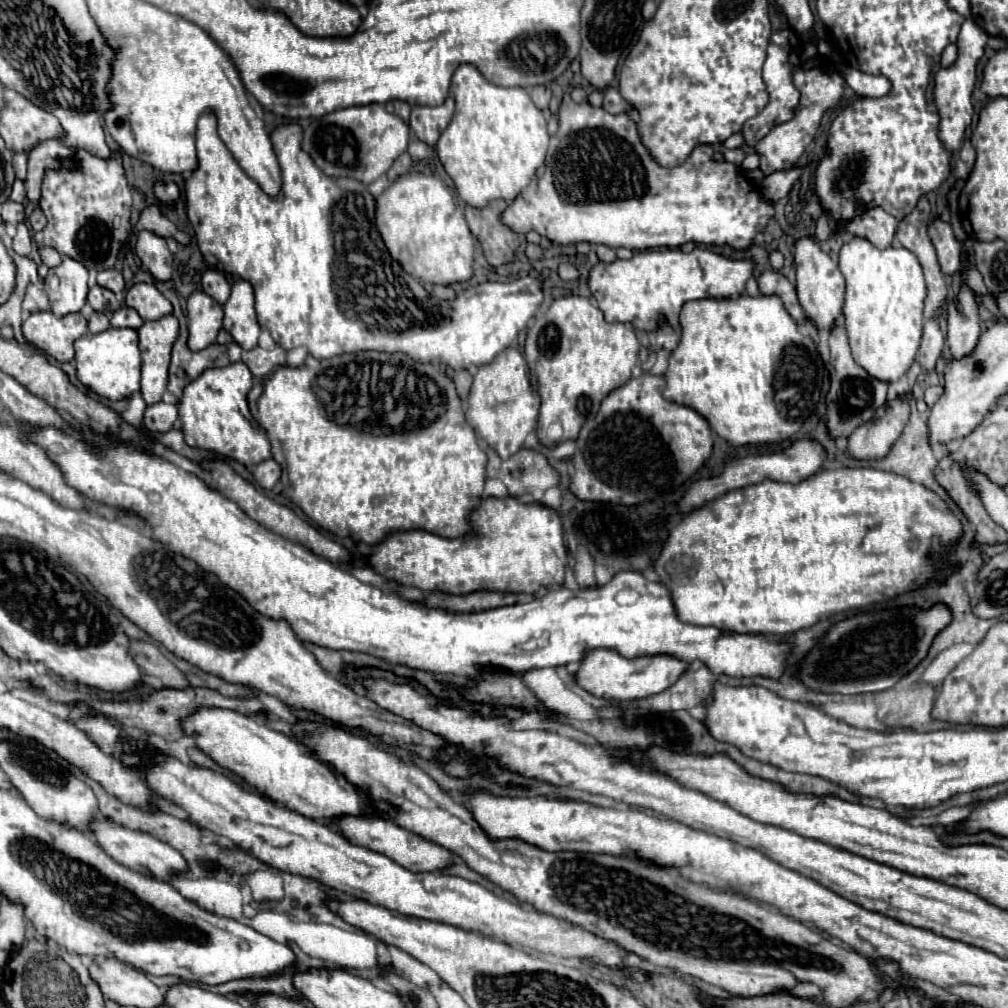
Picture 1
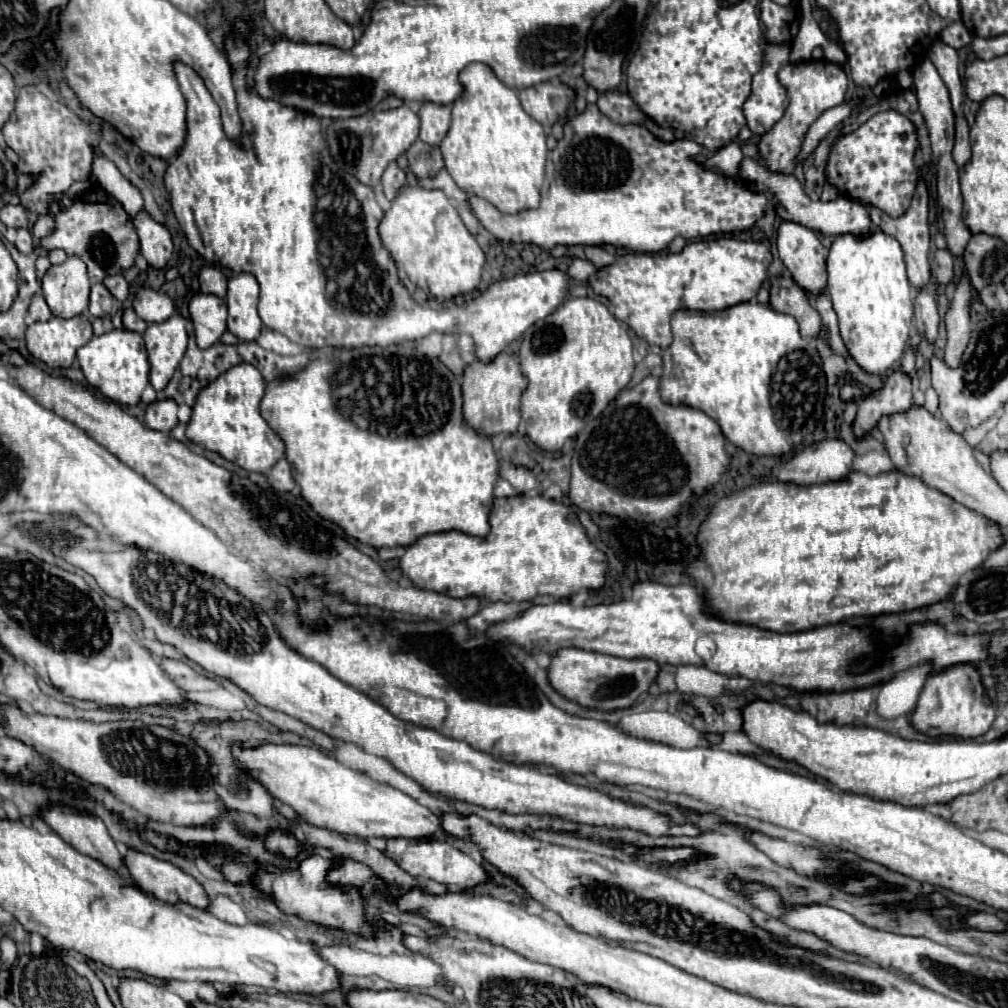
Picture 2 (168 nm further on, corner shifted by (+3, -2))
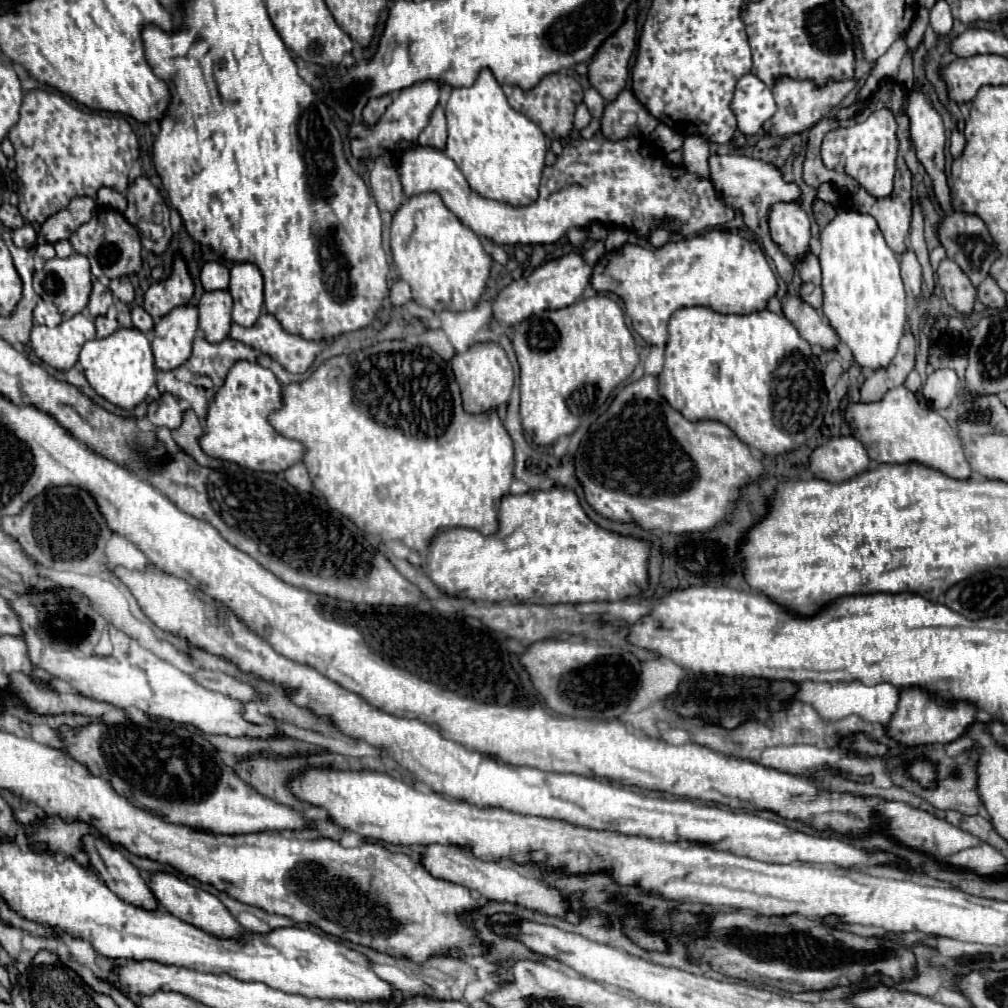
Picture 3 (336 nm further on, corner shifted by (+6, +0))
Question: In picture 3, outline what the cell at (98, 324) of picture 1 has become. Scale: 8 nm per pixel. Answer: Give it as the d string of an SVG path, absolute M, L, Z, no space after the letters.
M107 312L105 316L99 316L95 320L95 326L97 326L97 336L99 338L107 338L109 334L113 334L119 328L117 318L115 318L115 312Z

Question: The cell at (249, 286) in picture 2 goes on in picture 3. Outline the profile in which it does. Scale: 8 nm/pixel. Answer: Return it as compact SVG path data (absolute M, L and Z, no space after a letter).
M251 262L235 264L231 268L229 292L233 296L233 322L239 326L253 326L263 312L263 276Z

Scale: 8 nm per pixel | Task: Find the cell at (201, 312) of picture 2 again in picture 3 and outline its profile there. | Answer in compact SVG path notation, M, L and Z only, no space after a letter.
M229 290L205 292L199 300L199 328L209 342L221 342L231 330L233 300Z

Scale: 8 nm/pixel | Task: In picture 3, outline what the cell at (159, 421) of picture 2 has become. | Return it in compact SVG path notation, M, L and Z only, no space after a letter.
M163 394L161 398L153 400L149 404L149 412L147 412L147 418L153 426L165 426L169 430L173 428L179 428L181 422L183 422L183 410L177 402L175 396L171 394Z

